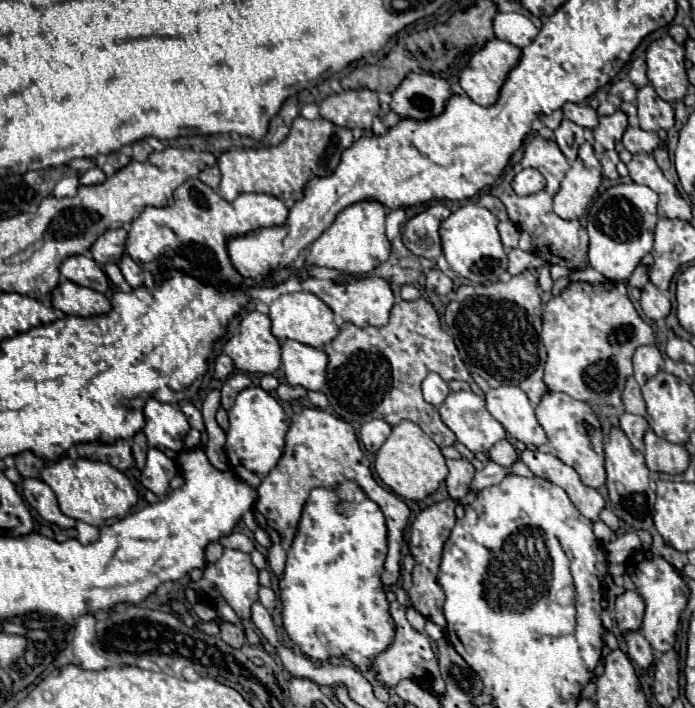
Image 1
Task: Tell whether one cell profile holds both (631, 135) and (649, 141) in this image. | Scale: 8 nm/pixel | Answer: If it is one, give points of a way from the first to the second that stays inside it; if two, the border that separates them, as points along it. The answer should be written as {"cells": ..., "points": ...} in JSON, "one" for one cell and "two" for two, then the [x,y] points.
{"cells":"one","points":[[640,135]]}

